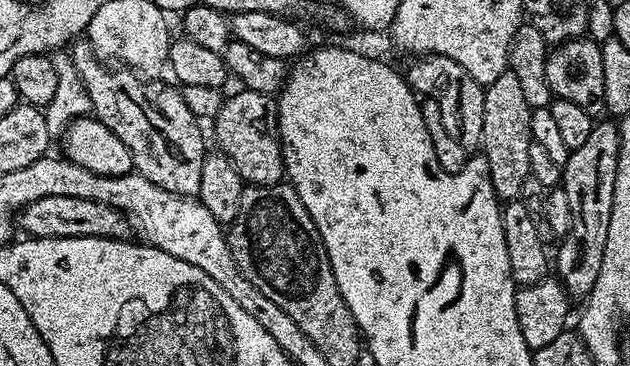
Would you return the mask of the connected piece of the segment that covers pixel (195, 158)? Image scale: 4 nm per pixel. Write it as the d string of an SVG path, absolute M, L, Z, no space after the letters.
M87 41L73 42L70 54L78 77L89 93L91 114L106 125L126 149L130 149L135 174L146 177L146 181L154 181L154 185L175 195L196 197L206 147L204 135L200 132L201 120L186 109L186 101L179 90L171 82L159 83L159 78L141 77L131 69L111 71L108 68L111 66L101 62Z

